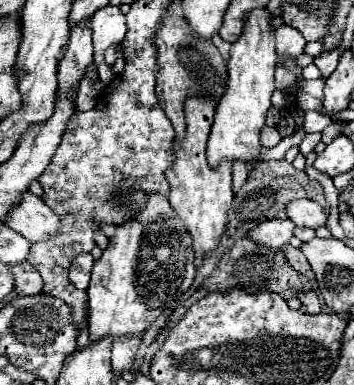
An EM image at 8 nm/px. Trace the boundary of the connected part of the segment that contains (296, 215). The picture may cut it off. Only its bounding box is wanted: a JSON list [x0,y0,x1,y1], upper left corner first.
[285,199,327,229]

